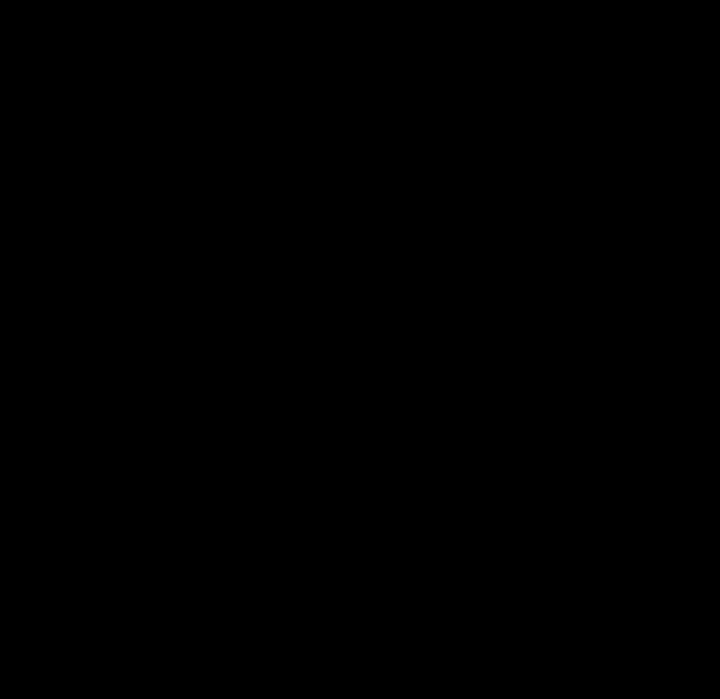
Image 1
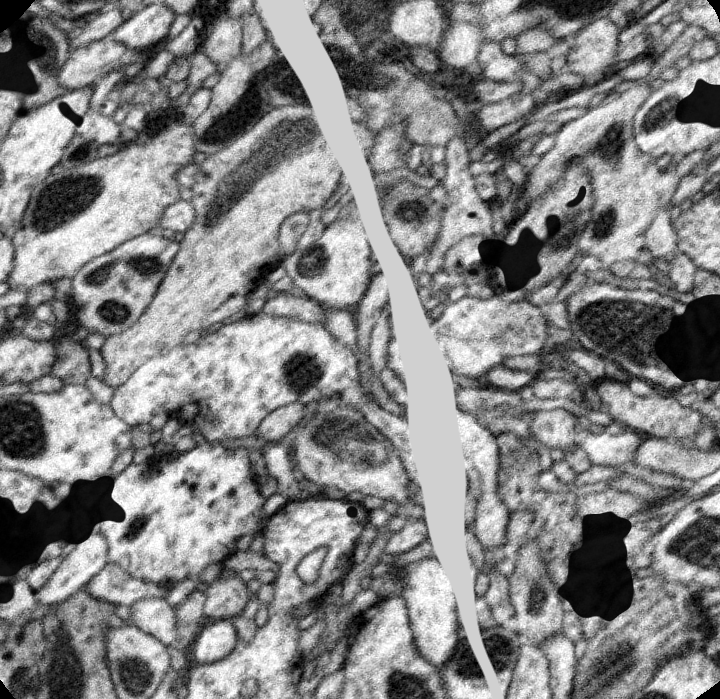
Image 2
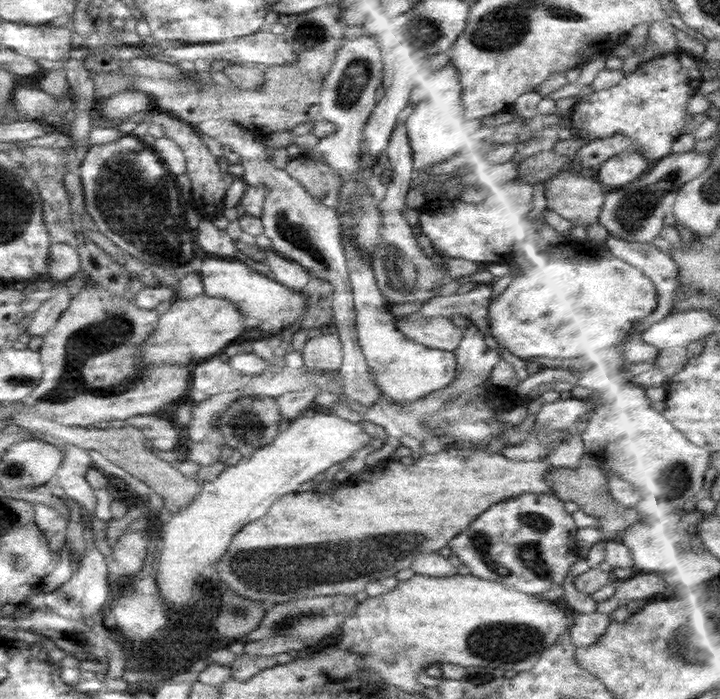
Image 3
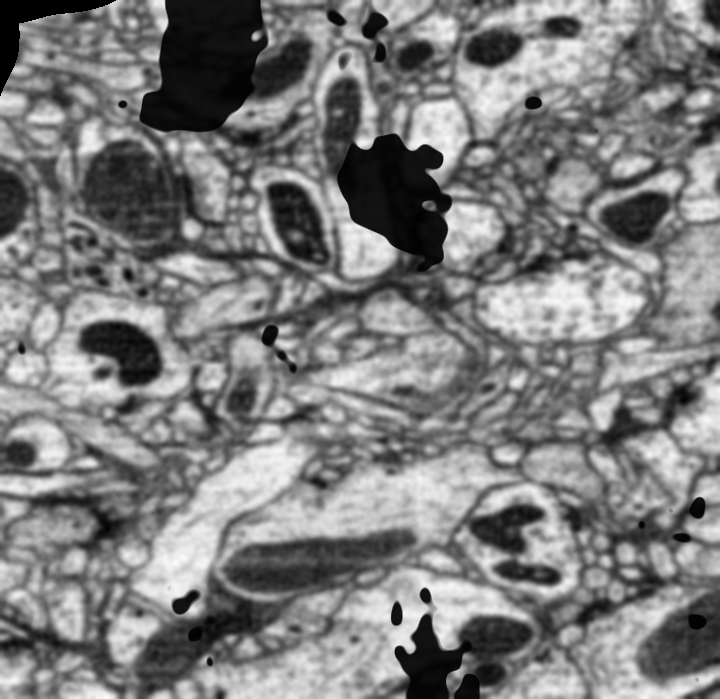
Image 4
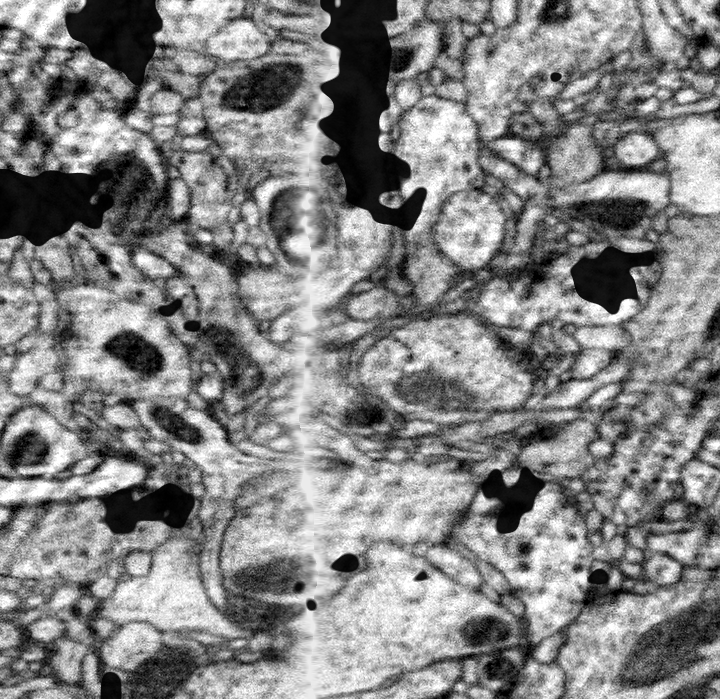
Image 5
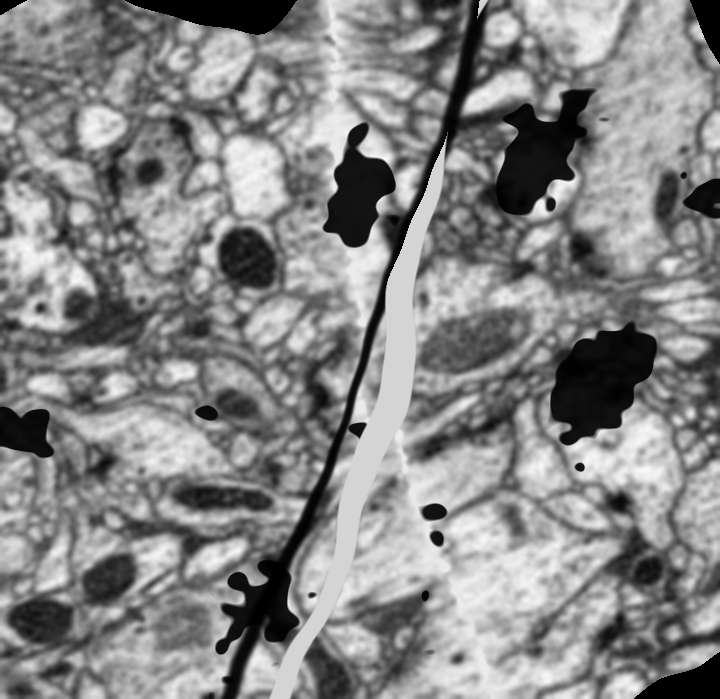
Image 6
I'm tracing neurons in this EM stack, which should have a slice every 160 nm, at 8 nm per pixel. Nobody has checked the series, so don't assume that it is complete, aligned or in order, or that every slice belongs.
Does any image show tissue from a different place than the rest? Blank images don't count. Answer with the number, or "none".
none

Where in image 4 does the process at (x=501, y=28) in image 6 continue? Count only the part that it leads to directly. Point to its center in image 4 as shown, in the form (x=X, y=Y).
(x=629, y=166)

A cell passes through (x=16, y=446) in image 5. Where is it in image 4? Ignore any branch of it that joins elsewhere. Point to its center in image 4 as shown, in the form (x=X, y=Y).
(x=39, y=446)

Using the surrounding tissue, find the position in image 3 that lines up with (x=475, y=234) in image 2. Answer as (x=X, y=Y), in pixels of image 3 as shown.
(x=213, y=388)

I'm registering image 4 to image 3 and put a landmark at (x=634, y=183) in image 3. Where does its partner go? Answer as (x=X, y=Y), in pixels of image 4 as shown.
(x=637, y=189)

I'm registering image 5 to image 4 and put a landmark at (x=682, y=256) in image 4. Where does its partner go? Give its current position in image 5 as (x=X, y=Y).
(x=682, y=250)

